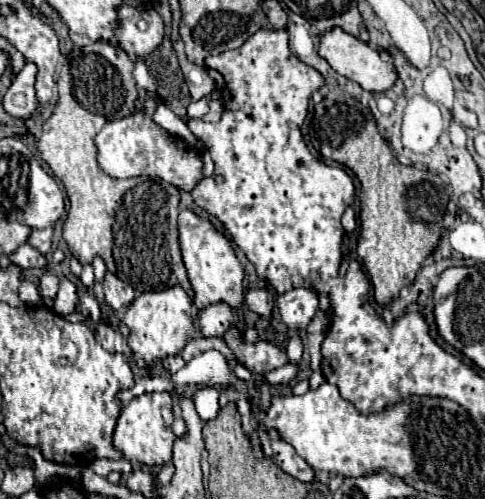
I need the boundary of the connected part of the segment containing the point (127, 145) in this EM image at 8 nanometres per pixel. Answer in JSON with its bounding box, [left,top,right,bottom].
[95,89,203,191]

